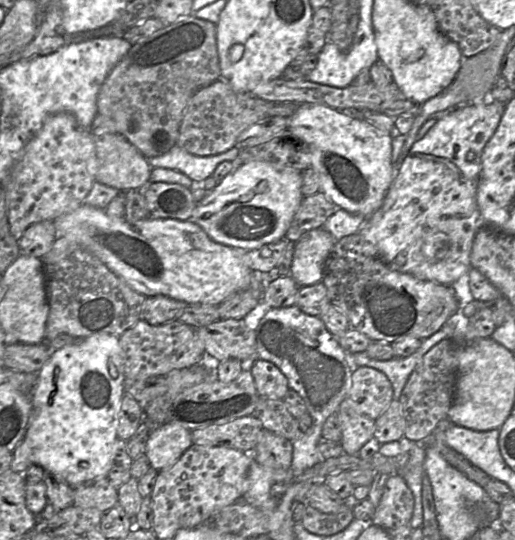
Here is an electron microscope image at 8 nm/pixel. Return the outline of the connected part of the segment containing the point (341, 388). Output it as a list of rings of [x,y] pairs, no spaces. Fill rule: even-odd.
[[[295,305],[271,308],[260,320],[255,332],[257,357],[279,368],[287,378],[289,388],[303,399],[312,418],[310,429],[292,442],[291,470],[294,475],[300,475],[324,461],[318,445],[322,438],[322,427],[347,398],[353,370],[347,362],[347,352],[326,329],[320,317],[305,314]]]

